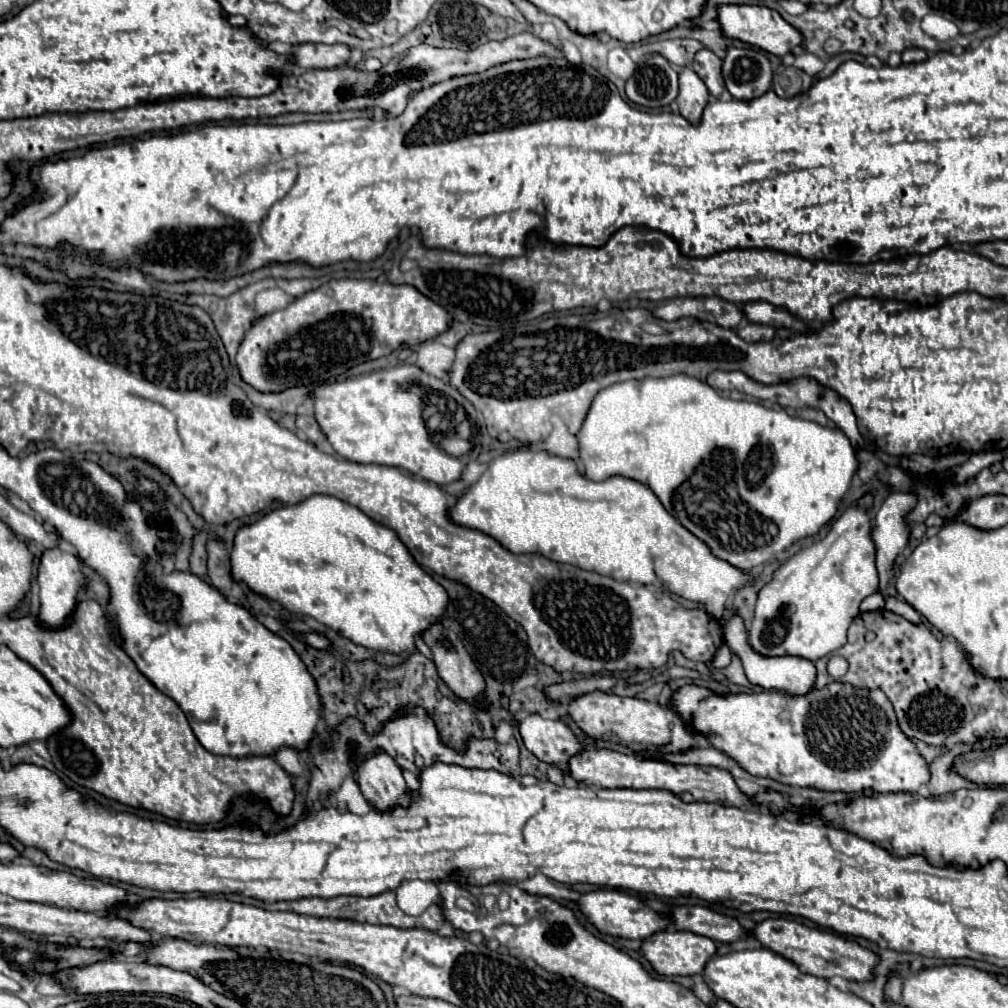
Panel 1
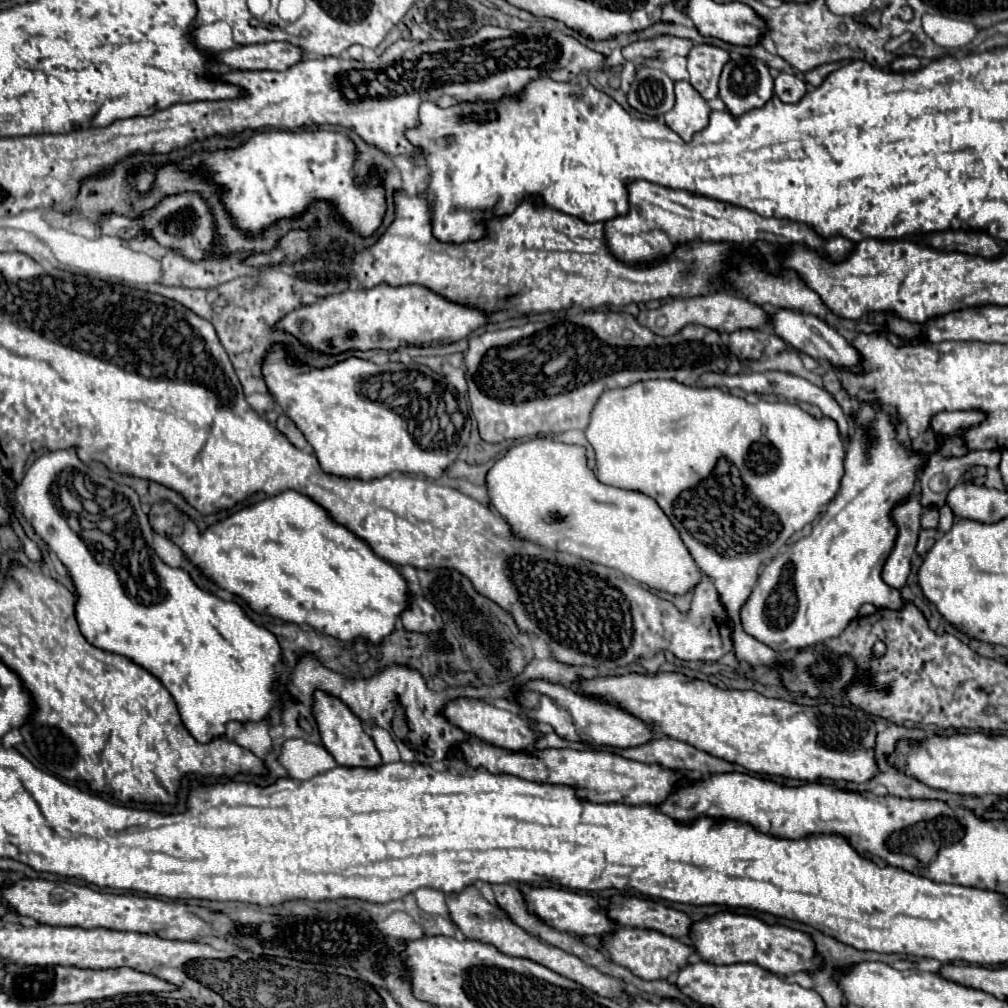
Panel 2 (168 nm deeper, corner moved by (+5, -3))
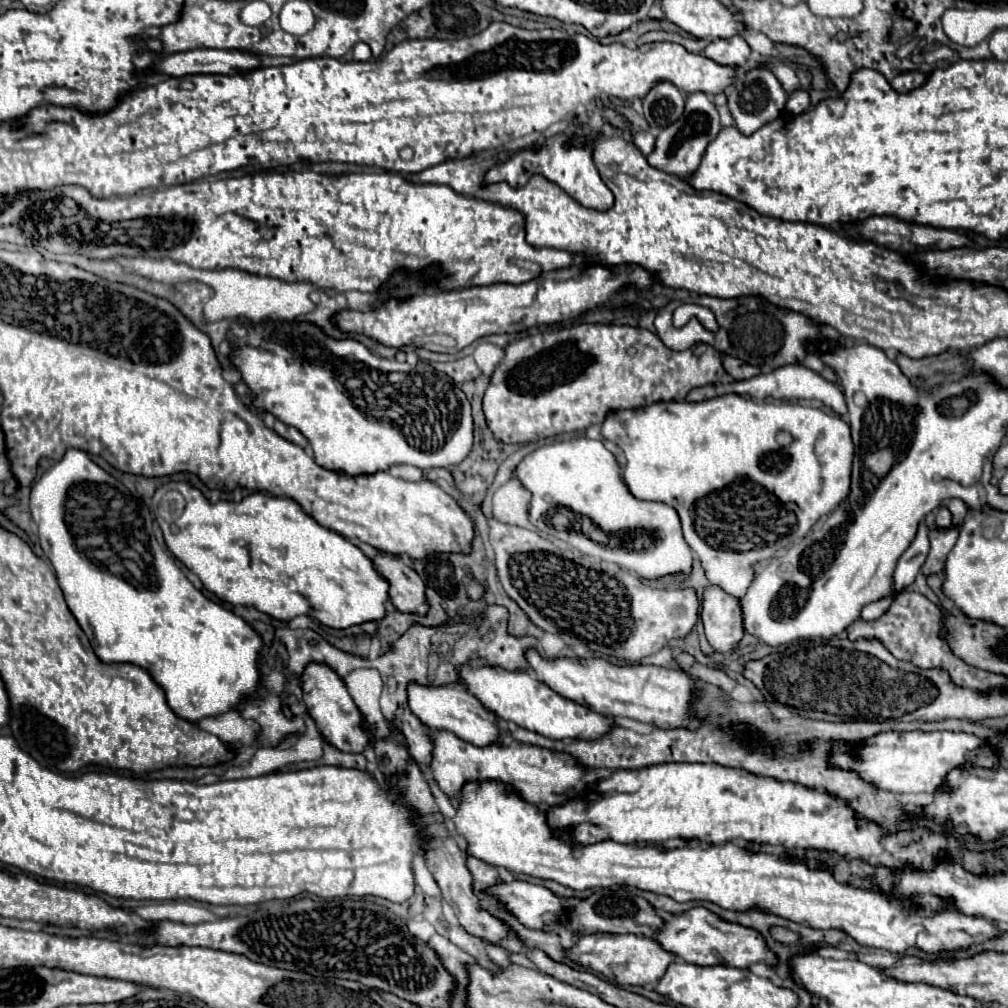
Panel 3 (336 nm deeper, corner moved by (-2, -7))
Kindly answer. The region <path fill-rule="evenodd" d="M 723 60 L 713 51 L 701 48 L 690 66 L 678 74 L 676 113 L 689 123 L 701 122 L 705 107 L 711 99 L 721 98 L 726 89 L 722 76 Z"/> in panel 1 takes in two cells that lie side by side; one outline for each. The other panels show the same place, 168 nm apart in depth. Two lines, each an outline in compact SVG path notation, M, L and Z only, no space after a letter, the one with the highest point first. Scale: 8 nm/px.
M707 48L697 51L690 64L690 68L693 68L693 71L698 73L705 83L711 99L721 98L722 92L726 89L722 76L722 65L723 60Z
M690 66L681 69L678 74L677 102L674 104L676 113L681 114L689 123L697 125L710 100L710 93L699 74Z

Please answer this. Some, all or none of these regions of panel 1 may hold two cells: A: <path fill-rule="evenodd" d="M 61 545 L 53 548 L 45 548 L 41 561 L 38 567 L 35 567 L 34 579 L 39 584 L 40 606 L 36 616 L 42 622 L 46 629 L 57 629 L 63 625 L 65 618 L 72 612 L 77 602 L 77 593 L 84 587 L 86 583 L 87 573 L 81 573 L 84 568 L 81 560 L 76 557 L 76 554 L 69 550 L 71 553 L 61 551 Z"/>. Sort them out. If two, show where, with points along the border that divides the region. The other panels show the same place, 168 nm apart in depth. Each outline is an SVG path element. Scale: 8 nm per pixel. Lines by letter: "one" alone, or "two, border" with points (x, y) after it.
A: one

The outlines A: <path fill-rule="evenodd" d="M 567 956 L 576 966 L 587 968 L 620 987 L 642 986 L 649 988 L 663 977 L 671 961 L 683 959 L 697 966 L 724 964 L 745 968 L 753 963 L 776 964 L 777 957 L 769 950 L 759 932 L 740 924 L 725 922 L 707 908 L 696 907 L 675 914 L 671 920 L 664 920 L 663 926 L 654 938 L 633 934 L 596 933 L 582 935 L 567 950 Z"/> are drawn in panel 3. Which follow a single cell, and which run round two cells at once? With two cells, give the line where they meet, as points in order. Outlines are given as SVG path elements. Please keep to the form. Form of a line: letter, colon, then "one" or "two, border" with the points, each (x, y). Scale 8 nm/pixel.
A: two, border (654, 938), (665, 949), (676, 958)

